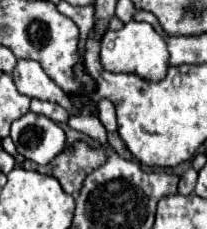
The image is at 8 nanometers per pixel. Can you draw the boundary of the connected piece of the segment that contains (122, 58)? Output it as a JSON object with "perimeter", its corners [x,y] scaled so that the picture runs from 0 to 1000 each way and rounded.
{"perimeter":[[[623,92],[575,135],[517,135],[488,170],[488,284],[536,319],[643,319],[700,354],[778,354],[816,301],[816,223],[797,170],[720,109]]]}

